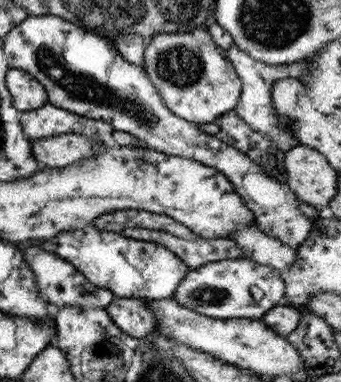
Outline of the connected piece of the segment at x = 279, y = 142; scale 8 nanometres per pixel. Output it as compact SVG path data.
M234 44L225 51L225 56L231 62L234 72L240 79L241 84L240 96L233 109L234 112L236 112L236 117L241 119L241 122L244 122L245 126L252 128L254 132L258 132L260 136L272 140L274 150L280 149L285 153L294 145L299 144L297 140L294 140L291 134L284 132L284 130L280 128L278 120L276 119L276 111L271 108L271 88L272 82L276 80L306 75L306 71L308 71L308 67L310 67L308 66L308 62L302 60L283 65L266 64L242 53Z

